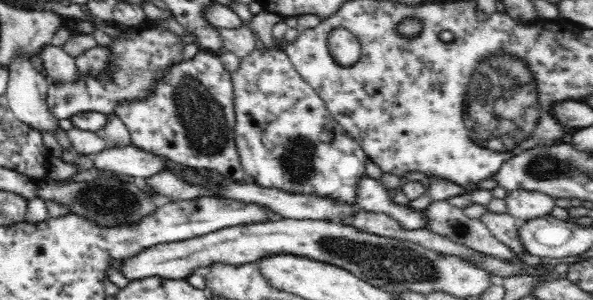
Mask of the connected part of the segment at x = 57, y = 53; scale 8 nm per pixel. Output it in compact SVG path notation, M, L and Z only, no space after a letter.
M51 43L44 45L42 51L38 53L38 65L44 75L52 77L54 83L72 83L78 79L78 66L75 58L66 54L61 47L56 47Z

